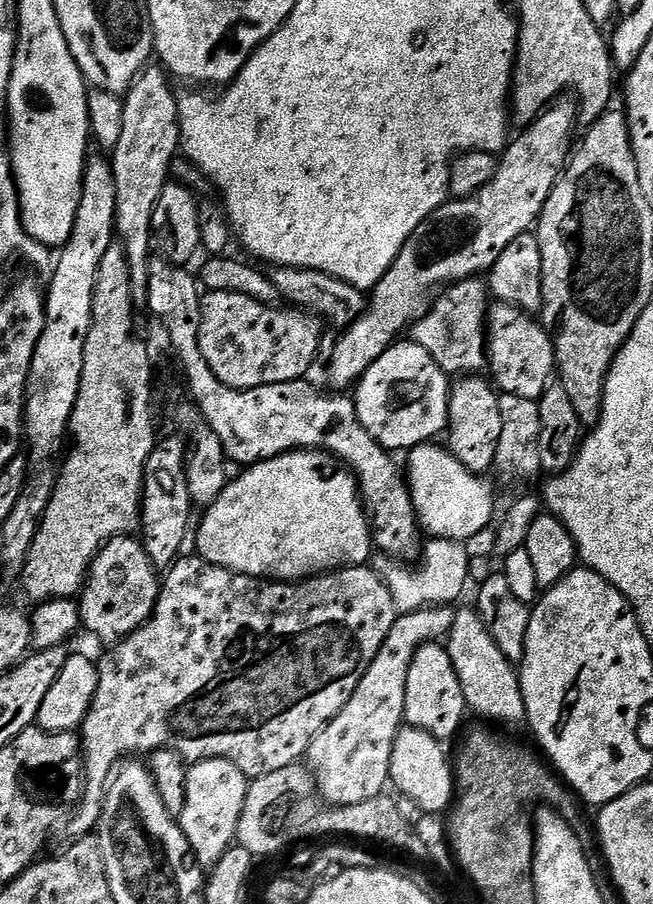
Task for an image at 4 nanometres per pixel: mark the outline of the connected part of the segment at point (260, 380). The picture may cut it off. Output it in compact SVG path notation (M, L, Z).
M205 291L202 296L202 330L200 345L206 362L210 362L210 370L226 382L231 388L257 388L274 382L290 382L307 377L316 355L320 352L321 321L317 317L291 307L269 306L254 298L246 298L246 294L233 292Z

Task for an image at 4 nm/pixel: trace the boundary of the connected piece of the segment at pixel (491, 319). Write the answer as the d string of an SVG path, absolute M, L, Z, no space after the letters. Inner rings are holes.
M493 303L488 310L488 368L495 387L506 395L539 401L557 375L556 347L543 323L521 308Z

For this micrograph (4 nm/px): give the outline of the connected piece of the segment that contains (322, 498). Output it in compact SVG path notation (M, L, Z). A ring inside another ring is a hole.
M301 450L298 452L287 452L282 454L278 458L270 458L269 460L264 460L260 464L254 464L243 469L244 472L240 477L229 479L228 485L222 490L222 494L219 498L209 507L204 513L204 521L199 524L194 532L194 540L196 536L196 548L195 551L203 558L208 564L216 564L220 568L228 568L231 572L237 572L238 574L246 574L247 576L258 576L265 580L274 580L277 582L299 582L302 580L309 579L313 576L319 576L321 574L327 574L329 572L334 572L342 568L359 568L361 566L367 565L369 563L368 559L371 558L372 552L374 553L374 537L372 535L372 530L370 527L370 521L368 519L367 512L364 511L364 501L360 499L360 486L356 482L356 477L352 475L351 471L347 467L338 466L338 461L335 456L329 456L327 452L323 450Z

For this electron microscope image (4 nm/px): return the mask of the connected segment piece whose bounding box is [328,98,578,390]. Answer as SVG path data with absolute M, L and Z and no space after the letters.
M560 98L549 104L521 131L524 133L517 140L515 137L505 147L496 165L494 178L490 178L490 182L486 182L482 190L478 190L473 196L445 200L442 207L434 210L434 214L430 214L430 218L426 218L426 222L422 222L422 226L414 230L406 246L402 246L398 258L394 258L394 266L390 266L390 270L386 270L383 278L371 289L364 313L352 323L351 328L345 328L339 333L340 341L333 346L332 357L328 360L328 380L333 384L333 389L348 390L359 382L370 365L382 358L385 350L397 343L432 307L433 293L449 284L457 284L460 280L471 280L487 274L494 262L498 262L502 250L506 250L506 246L510 246L514 238L535 229L546 206L546 198L550 198L570 159L574 148L572 131L575 128L578 128L578 104L575 99Z

